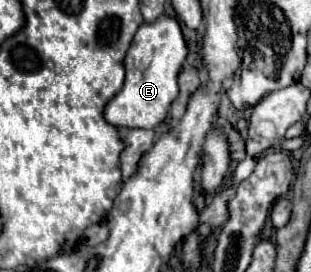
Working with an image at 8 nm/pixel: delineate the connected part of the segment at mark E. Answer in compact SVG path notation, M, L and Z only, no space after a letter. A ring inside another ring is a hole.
M159 16L153 22L143 22L131 42L131 48L125 56L125 84L119 94L113 96L113 100L105 106L105 118L117 128L155 128L161 124L169 112L171 102L179 94L177 86L177 76L181 72L181 66L187 58L187 44L181 34L181 26L175 18L171 16Z

